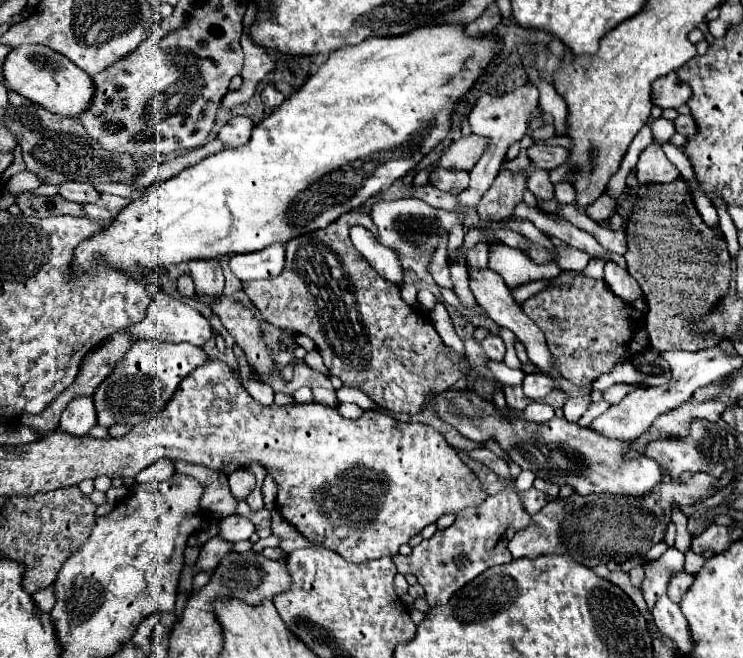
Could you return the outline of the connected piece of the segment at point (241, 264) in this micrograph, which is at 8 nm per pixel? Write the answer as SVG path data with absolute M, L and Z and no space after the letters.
M269 245L259 253L233 255L229 267L241 281L251 281L277 277L283 271L283 263L285 263L285 247Z

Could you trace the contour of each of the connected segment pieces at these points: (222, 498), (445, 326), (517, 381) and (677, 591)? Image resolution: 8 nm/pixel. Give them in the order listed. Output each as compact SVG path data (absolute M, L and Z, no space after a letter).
M185 461L175 463L177 473L195 477L203 485L203 497L201 497L201 509L209 513L215 519L223 519L231 513L235 513L235 499L229 495L227 487L227 475L201 467L201 465L191 465Z
M435 303L435 307L429 311L429 319L433 321L437 333L441 335L441 339L443 339L449 347L455 347L457 351L465 353L463 343L461 343L461 339L457 337L455 329L453 329L453 323L451 323L451 317L449 317L449 313L447 313L447 309L445 309L443 303Z
M489 361L489 369L493 371L493 375L495 375L503 385L521 385L521 383L523 383L523 377L525 377L519 369L509 369L503 361L501 361L501 363Z
M683 571L683 573L677 573L675 577L671 577L671 585L669 585L669 589L667 589L669 599L679 605L683 593L691 587L691 583L693 583L693 575L689 575L689 573L685 573L685 571Z

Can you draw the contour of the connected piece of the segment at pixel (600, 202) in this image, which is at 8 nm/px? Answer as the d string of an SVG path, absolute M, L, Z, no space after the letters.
M603 194L593 205L586 209L586 213L595 222L602 223L607 221L613 214L616 213L617 202L607 194Z

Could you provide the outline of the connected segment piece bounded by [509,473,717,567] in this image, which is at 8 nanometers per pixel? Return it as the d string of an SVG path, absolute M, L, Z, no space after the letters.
M695 473L687 483L663 481L643 497L581 497L579 493L573 493L569 499L553 499L531 517L531 523L525 529L515 533L515 537L509 541L509 551L515 559L535 559L545 553L557 553L569 555L573 561L583 563L585 567L595 567L609 561L621 565L627 559L647 553L653 545L663 541L673 507L681 509L701 497L709 497L713 493L713 483L717 483L715 477L707 473Z

